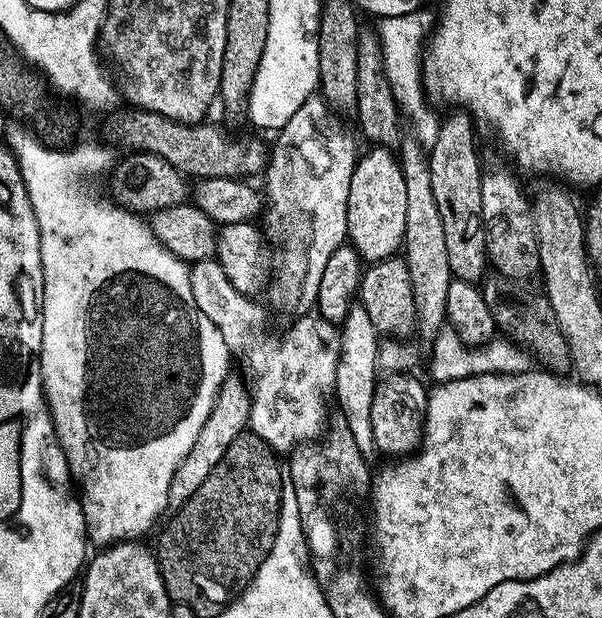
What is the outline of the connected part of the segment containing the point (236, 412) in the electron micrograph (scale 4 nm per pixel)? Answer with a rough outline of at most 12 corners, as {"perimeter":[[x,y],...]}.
{"perimeter":[[223,386],[171,478],[170,509],[207,482],[246,431],[250,393]]}

